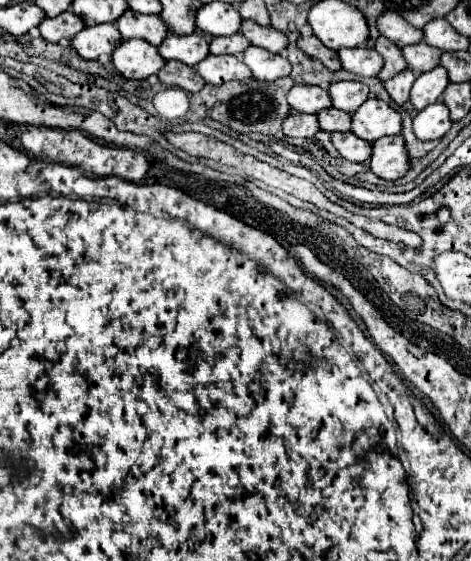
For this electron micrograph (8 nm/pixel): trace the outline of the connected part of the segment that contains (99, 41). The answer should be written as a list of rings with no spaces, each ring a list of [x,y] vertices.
[[[114,24],[88,26],[72,38],[74,50],[86,60],[96,60],[102,54],[112,54],[120,42],[122,36],[118,36],[118,28],[114,28]]]

